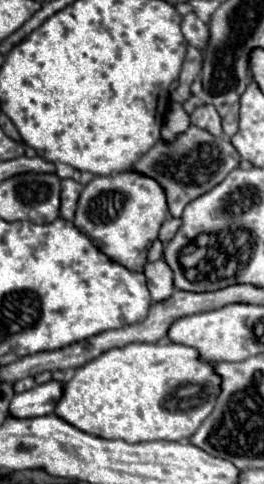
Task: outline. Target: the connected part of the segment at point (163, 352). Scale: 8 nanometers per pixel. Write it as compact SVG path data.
M127 344L77 368L73 378L63 382L63 396L55 406L55 414L75 428L107 440L119 438L133 444L151 440L179 442L187 440L199 428L201 420L209 416L219 392L219 382L221 378L213 376L213 366L201 362L195 348L183 344Z

